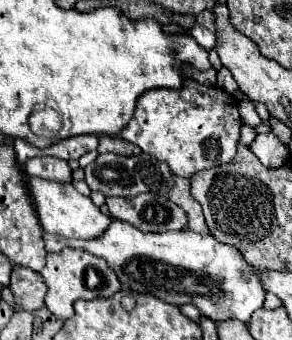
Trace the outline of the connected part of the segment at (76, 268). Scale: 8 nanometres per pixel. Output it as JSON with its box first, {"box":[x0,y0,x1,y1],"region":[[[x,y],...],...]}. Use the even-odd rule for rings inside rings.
{"box":[41,247,121,319],"region":[[[65,247],[61,253],[49,253],[47,255],[47,263],[45,267],[41,269],[41,275],[49,287],[47,291],[47,297],[45,297],[45,305],[47,309],[59,317],[59,319],[69,319],[73,317],[73,303],[77,299],[97,299],[97,297],[111,297],[115,295],[119,289],[121,289],[121,283],[117,279],[117,275],[113,273],[113,269],[109,269],[107,261],[105,259],[99,259],[95,255],[91,255],[89,251],[83,251],[83,249],[71,249],[71,247]],[[93,267],[97,269],[99,277],[101,277],[101,287],[97,289],[89,289],[85,285],[85,271]]]}

